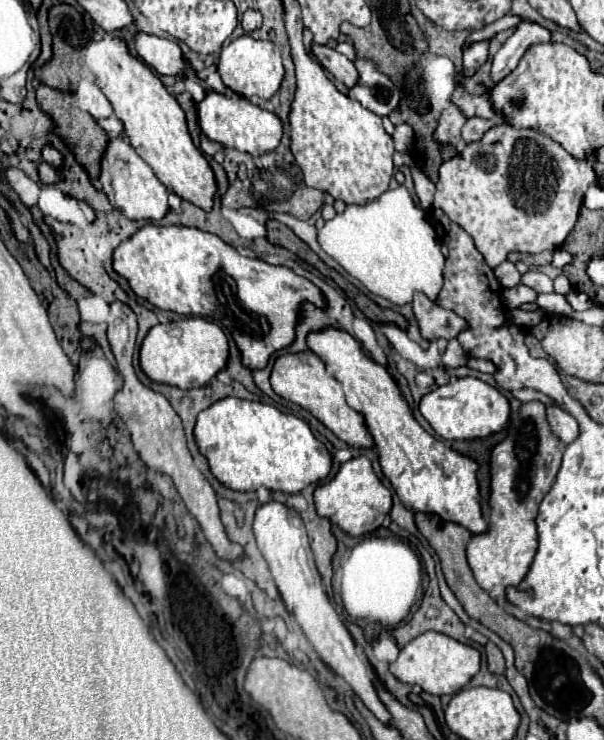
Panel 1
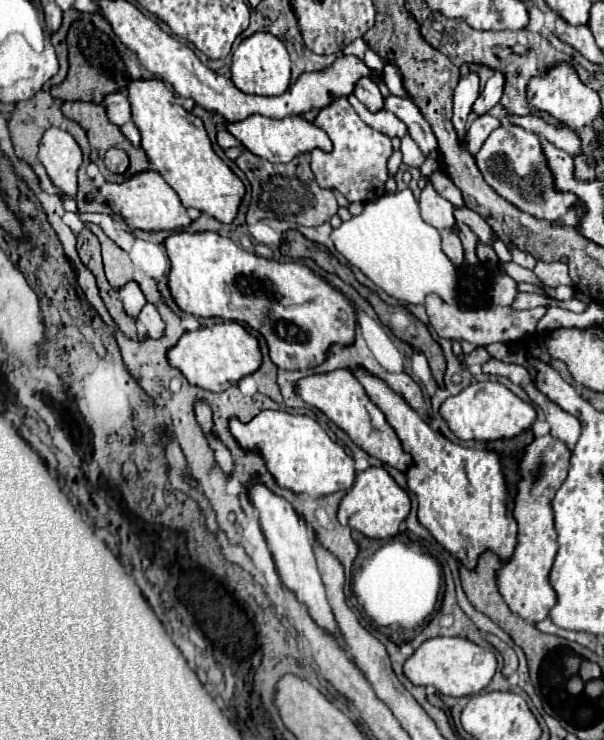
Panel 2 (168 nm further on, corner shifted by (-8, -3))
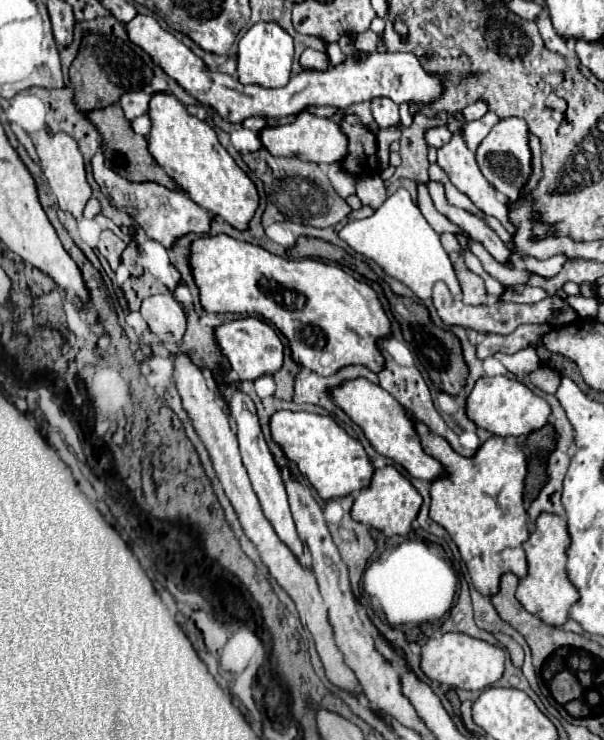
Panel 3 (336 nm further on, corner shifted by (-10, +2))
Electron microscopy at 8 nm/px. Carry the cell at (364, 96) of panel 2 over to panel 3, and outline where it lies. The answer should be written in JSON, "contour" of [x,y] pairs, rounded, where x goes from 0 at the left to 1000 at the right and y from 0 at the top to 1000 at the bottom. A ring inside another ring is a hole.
{"contour":[[[641,131],[614,134],[614,153],[627,172],[647,172],[661,166],[661,145]]]}

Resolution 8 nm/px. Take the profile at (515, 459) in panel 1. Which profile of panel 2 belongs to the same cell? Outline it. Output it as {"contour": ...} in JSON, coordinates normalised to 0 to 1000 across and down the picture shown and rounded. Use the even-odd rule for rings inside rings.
{"contour":[[[916,589],[886,592],[882,600],[873,603],[859,630],[866,649],[859,651],[859,665],[853,670],[853,689],[849,689],[849,697],[859,708],[856,741],[849,754],[839,762],[833,762],[829,770],[823,773],[823,792],[839,819],[866,838],[886,843],[902,838],[909,832],[909,824],[922,814],[922,803],[909,789],[909,773],[922,751],[922,719],[916,711],[912,676],[925,662],[925,657],[932,654],[932,649],[939,646],[942,619],[945,619],[942,605]]]}

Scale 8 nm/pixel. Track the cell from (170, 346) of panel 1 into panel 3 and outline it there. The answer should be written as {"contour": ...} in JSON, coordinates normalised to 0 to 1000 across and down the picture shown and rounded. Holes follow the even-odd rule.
{"contour":[[[425,428],[389,431],[389,434],[363,439],[356,445],[356,461],[359,461],[366,477],[376,482],[382,499],[396,507],[399,515],[419,515],[432,507],[452,507],[455,501],[465,499],[469,464],[449,439]]]}

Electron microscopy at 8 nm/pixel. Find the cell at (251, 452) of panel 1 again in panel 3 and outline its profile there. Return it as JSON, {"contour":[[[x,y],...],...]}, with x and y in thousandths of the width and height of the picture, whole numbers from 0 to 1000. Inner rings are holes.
{"contour":[[[455,555],[445,569],[449,591],[465,604],[472,618],[485,623],[495,639],[522,658],[535,677],[571,672],[611,655],[618,631],[601,601],[581,593],[545,561],[522,561],[508,555]]]}

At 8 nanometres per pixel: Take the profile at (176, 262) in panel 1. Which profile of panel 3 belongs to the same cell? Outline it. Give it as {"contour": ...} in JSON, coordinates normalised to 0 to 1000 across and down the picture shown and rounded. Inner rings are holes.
{"contour":[[[339,318],[339,320],[326,320],[323,326],[316,326],[313,331],[313,361],[316,361],[316,372],[323,377],[323,385],[329,388],[329,407],[333,407],[333,415],[346,423],[402,423],[402,426],[429,426],[435,428],[439,434],[452,436],[478,461],[478,472],[482,472],[482,482],[488,491],[495,491],[498,496],[505,499],[515,499],[528,507],[548,507],[555,504],[558,499],[565,499],[568,493],[608,493],[611,499],[621,499],[621,504],[627,499],[634,499],[634,482],[627,477],[627,466],[624,461],[631,455],[641,455],[647,450],[647,439],[644,439],[644,431],[621,399],[621,393],[608,385],[608,382],[598,382],[591,377],[584,377],[581,372],[575,372],[565,361],[558,358],[545,358],[545,355],[535,355],[528,350],[469,350],[462,345],[452,345],[445,339],[439,339],[435,334],[425,334],[425,331],[416,331],[416,328],[406,328],[406,326],[392,326],[379,318]]]}

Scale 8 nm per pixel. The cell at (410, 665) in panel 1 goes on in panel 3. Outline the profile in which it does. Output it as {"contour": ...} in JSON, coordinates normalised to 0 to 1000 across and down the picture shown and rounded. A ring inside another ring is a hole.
{"contour":[[[733,855],[727,864],[710,864],[697,874],[697,907],[714,920],[753,931],[796,934],[833,912],[833,899],[836,899],[836,882],[829,874],[810,872],[786,861],[773,861],[770,855]]]}

